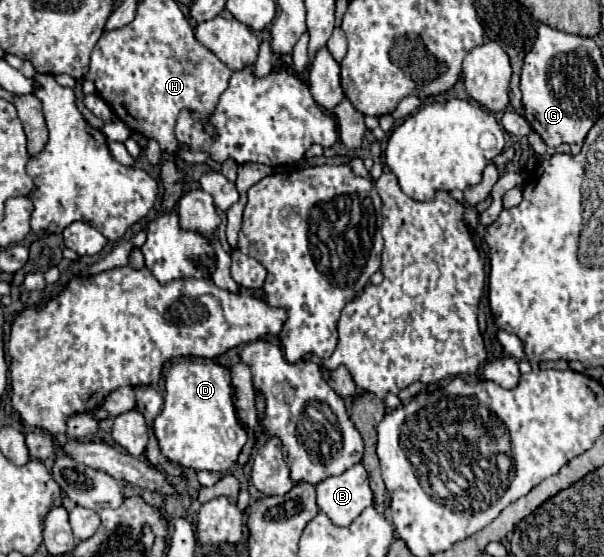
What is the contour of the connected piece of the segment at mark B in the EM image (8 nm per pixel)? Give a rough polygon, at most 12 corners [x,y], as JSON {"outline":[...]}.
{"outline":[[361,464],[315,488],[319,510],[349,526],[373,492]]}

